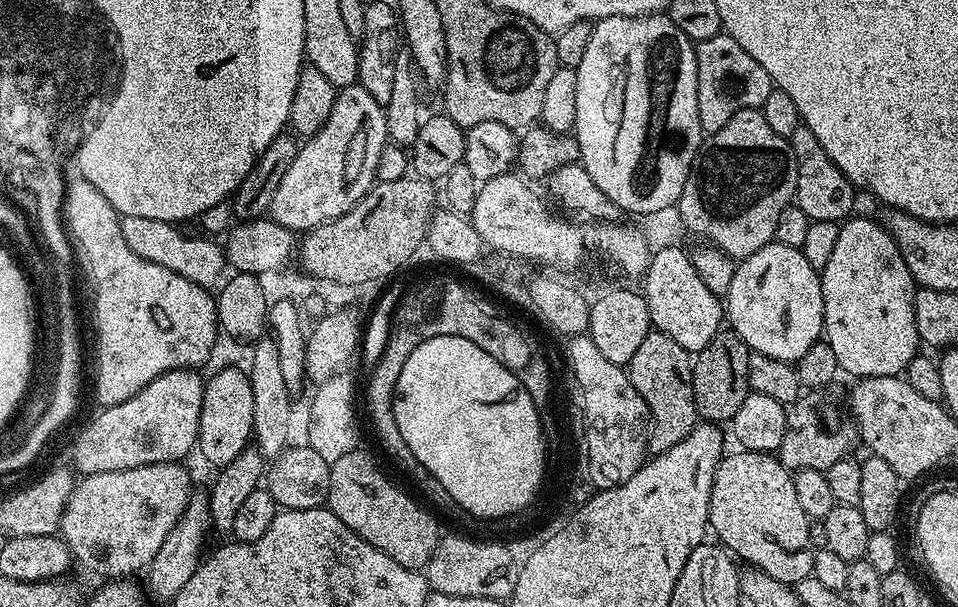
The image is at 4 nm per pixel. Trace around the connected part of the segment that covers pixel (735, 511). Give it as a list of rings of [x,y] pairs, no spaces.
[[[729,451],[714,474],[708,522],[715,539],[745,565],[795,585],[812,575],[814,549],[810,521],[794,491],[793,473],[766,452]]]

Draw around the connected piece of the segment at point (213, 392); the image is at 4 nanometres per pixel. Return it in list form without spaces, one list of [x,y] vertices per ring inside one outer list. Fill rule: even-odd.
[[[238,367],[224,368],[213,371],[205,379],[204,393],[202,394],[202,414],[198,418],[198,438],[196,448],[204,455],[208,464],[213,464],[213,469],[219,470],[226,467],[242,450],[253,443],[254,428],[254,395],[248,372]]]

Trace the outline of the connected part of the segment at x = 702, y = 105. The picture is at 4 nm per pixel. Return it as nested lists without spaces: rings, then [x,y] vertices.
[[[726,34],[706,38],[695,45],[698,70],[698,122],[700,131],[711,134],[722,130],[738,110],[763,109],[774,87],[770,74]]]

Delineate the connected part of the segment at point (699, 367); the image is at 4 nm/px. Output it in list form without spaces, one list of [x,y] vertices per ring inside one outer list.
[[[730,328],[721,329],[721,332],[695,355],[692,365],[692,389],[699,419],[715,424],[732,420],[750,391],[748,387],[750,356],[750,349]]]

